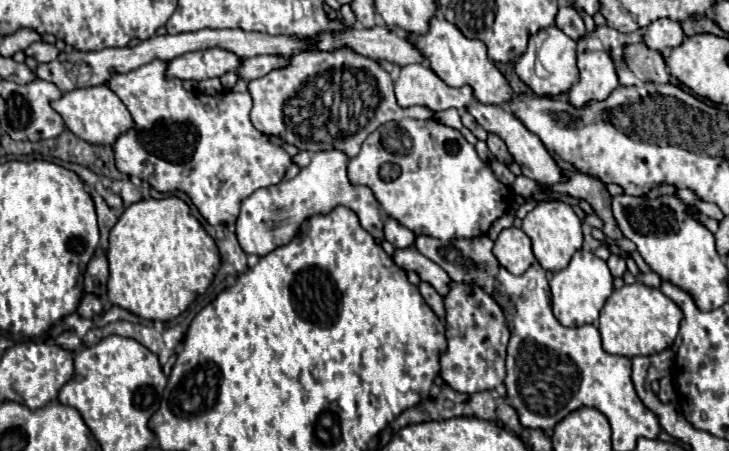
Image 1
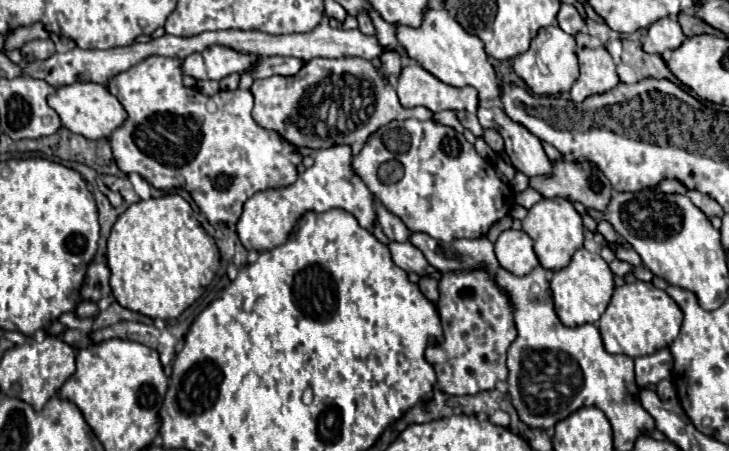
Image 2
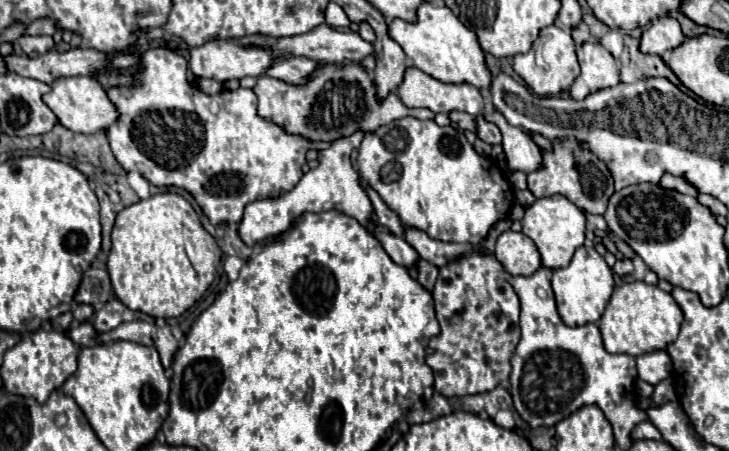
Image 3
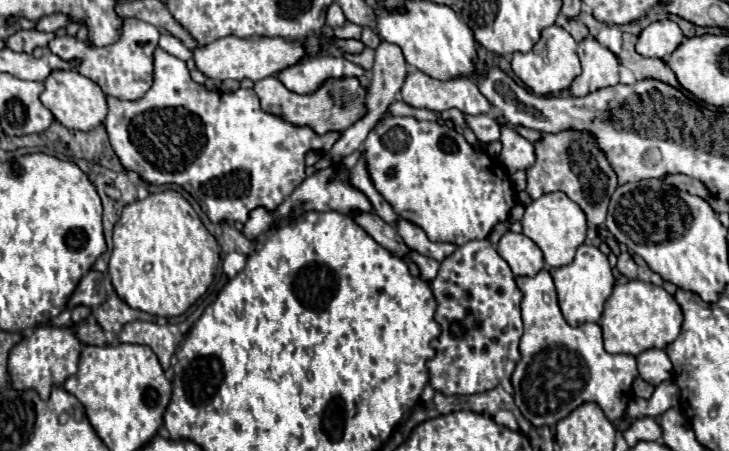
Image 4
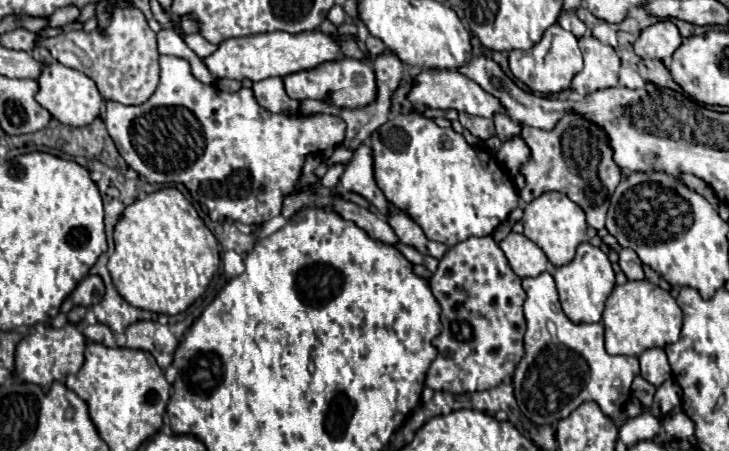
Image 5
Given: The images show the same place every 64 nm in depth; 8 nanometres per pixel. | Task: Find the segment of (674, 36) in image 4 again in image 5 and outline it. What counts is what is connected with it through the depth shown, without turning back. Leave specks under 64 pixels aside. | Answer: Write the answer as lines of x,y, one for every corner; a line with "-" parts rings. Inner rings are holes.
660,20
642,30
640,38
634,44
634,50
642,58
664,60
676,52
680,42
682,42
682,36
676,24
672,24
670,20

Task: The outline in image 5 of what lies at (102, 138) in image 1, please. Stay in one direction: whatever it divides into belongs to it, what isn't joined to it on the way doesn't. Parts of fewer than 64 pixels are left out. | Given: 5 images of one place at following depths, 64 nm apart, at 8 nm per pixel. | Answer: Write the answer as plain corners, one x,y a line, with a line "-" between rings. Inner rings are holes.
52,62
38,78
38,84
40,84
40,90
36,100
62,124
82,128
82,126
90,126
96,118
100,118
104,98
100,96
96,84
82,72
76,72
60,62

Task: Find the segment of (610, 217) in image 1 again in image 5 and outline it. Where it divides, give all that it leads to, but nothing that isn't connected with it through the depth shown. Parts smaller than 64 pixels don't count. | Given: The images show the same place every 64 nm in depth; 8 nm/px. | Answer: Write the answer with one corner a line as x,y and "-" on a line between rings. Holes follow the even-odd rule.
568,114
560,120
560,124
554,130
538,130
538,128
522,128
524,142
530,146
532,154
530,160
522,166
522,174
526,178
526,186
520,192
520,198
528,204
534,198
538,198
544,192
564,192
572,202
576,202
592,228
600,230
604,228
604,218
608,210
608,198
616,190
622,172
616,168
612,160
612,150
608,148
606,134
592,122
586,122
582,116
-
576,176
580,178
576,178
-
584,184
586,184
586,196
584,196

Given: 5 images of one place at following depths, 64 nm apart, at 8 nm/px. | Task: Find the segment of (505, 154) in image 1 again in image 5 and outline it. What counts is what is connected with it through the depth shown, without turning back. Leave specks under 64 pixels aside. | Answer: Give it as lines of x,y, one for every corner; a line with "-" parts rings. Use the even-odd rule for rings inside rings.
462,112
460,114
460,124
464,128
468,128
476,138
480,140
488,140
492,136
496,136
496,130
494,130
494,120
492,118
480,118
480,116
472,116
472,114
466,114

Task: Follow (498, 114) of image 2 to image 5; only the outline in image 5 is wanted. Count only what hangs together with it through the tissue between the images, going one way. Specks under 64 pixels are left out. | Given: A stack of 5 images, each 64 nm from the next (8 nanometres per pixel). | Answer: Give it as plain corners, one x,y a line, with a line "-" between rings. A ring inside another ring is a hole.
512,136
512,138
508,138
508,140
502,144
502,148
500,148
500,152
496,154
496,158
498,158
500,166
502,166
510,176
514,176
514,174
518,174
520,166
522,166
524,162
528,162
530,150
528,150
526,142
524,142
520,136

